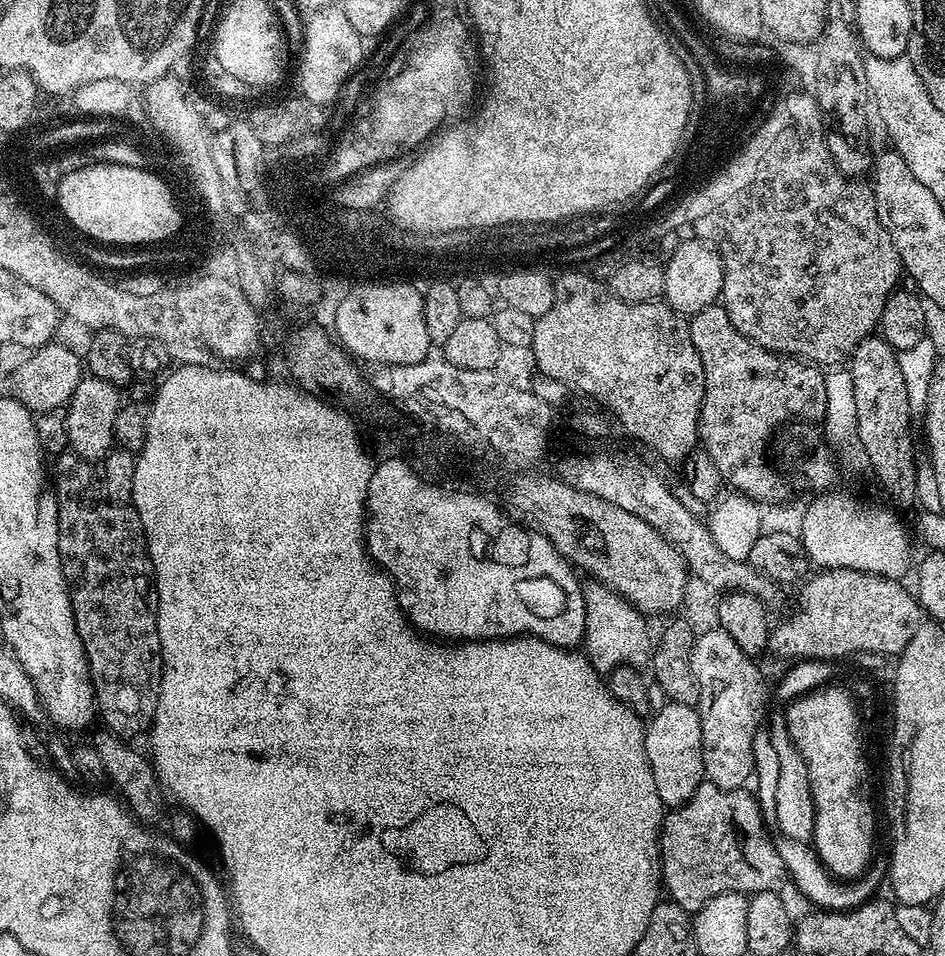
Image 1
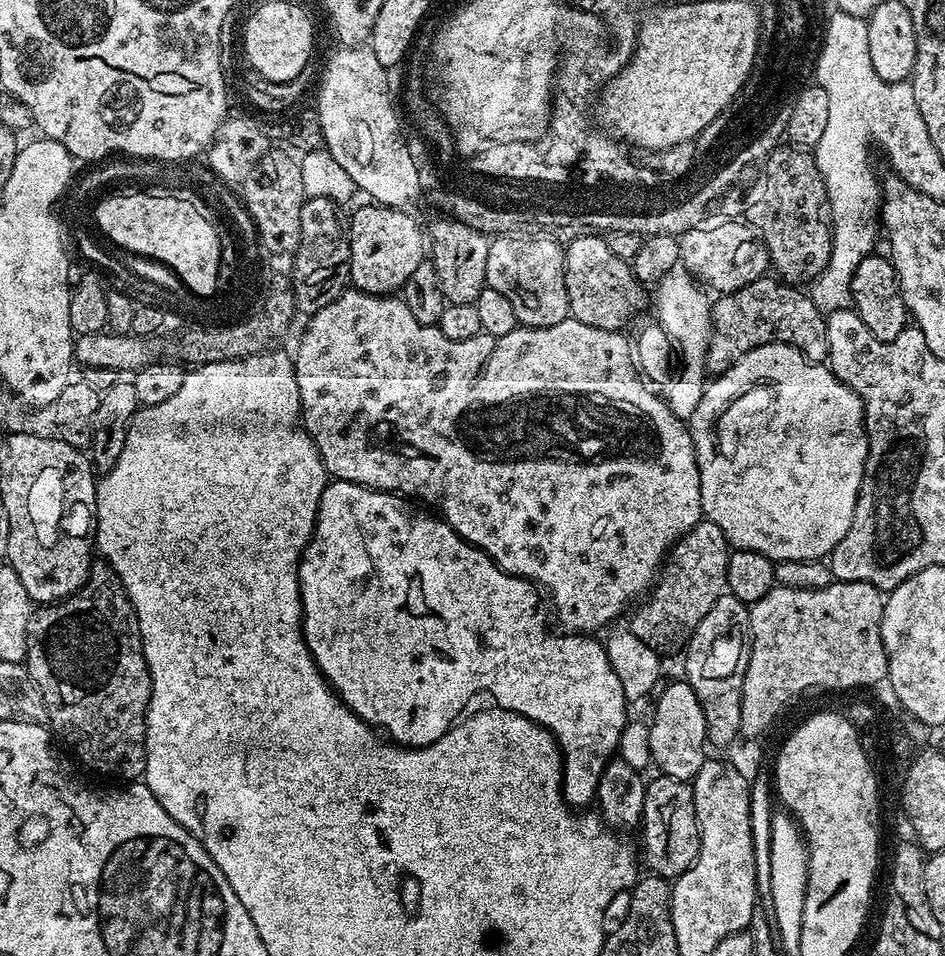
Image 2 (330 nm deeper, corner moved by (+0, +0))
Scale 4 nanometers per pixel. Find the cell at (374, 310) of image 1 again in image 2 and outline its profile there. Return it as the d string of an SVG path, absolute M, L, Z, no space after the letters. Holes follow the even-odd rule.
M368 202L365 205L365 208L360 208L353 214L352 225L349 223L346 228L350 250L348 275L351 287L375 296L399 293L403 289L406 278L410 278L410 274L414 274L414 270L426 258L425 233L416 225L414 217L407 216L409 214L407 211L399 208L386 208L375 202Z

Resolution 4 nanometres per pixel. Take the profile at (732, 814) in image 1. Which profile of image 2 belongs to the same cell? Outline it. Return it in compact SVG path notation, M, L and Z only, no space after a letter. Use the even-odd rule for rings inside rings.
M657 775L657 780L649 779L645 790L645 808L642 819L644 828L644 852L642 848L642 860L648 863L647 871L665 878L681 876L686 869L698 858L700 849L700 831L698 830L698 818L694 814L694 794L691 783L683 780L675 780L669 776Z

